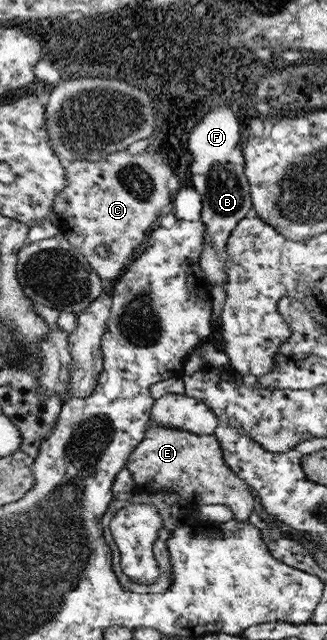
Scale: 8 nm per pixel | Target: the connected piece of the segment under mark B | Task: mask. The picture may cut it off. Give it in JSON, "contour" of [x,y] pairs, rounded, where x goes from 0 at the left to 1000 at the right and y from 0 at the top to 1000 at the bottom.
{"contour":[[[685,252],[654,256],[627,272],[590,275],[584,288],[615,303],[615,338],[627,350],[627,369],[636,369],[636,375],[651,373],[654,388],[664,388],[670,395],[682,395],[706,366],[716,364],[716,356],[755,338],[774,334],[752,269],[743,269],[743,259],[719,259]]]}

